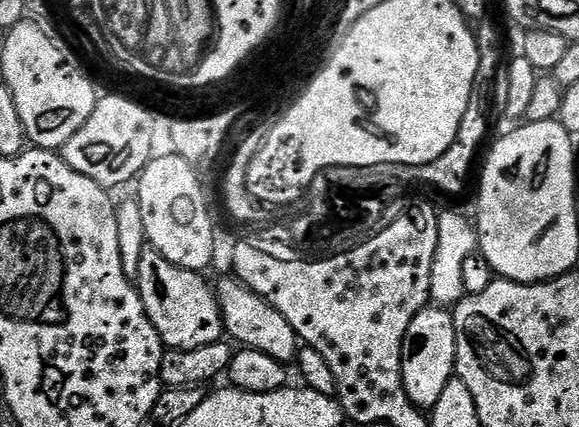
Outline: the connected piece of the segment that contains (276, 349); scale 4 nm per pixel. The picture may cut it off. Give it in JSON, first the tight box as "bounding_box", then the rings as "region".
{"bounding_box":[214,277,302,364],"region":[[[227,277],[214,286],[216,299],[220,302],[220,311],[224,317],[225,331],[229,335],[233,334],[231,337],[237,343],[240,341],[241,347],[266,352],[266,356],[274,356],[274,360],[285,364],[295,363],[302,343],[297,338],[294,328],[286,324],[286,316],[282,316],[282,312],[275,310],[265,298],[259,298],[250,288],[237,282],[235,277]]]}

